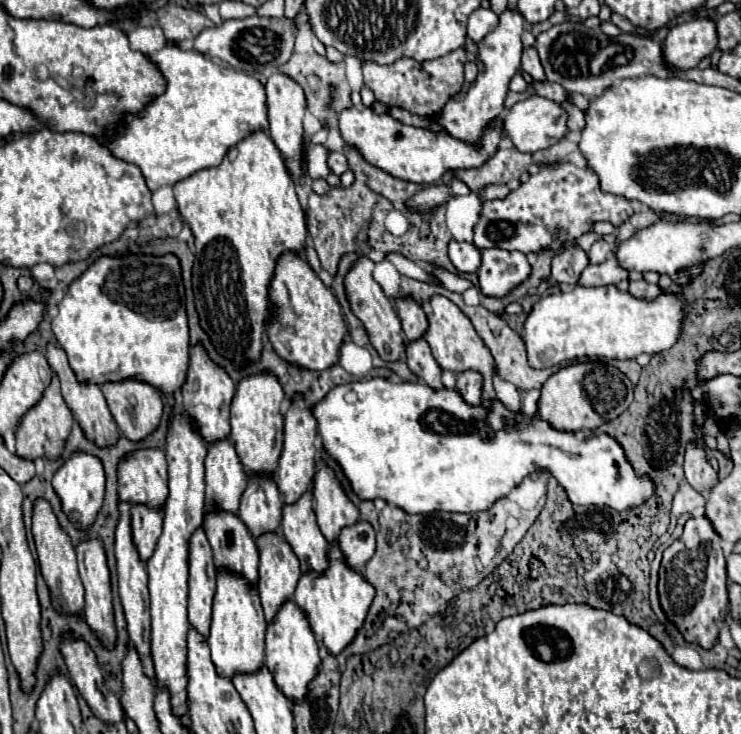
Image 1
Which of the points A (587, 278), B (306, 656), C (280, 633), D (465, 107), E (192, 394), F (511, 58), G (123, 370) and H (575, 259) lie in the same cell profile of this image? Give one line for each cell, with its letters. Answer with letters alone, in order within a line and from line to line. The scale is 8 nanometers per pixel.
A
B C
D F
E
G
H

